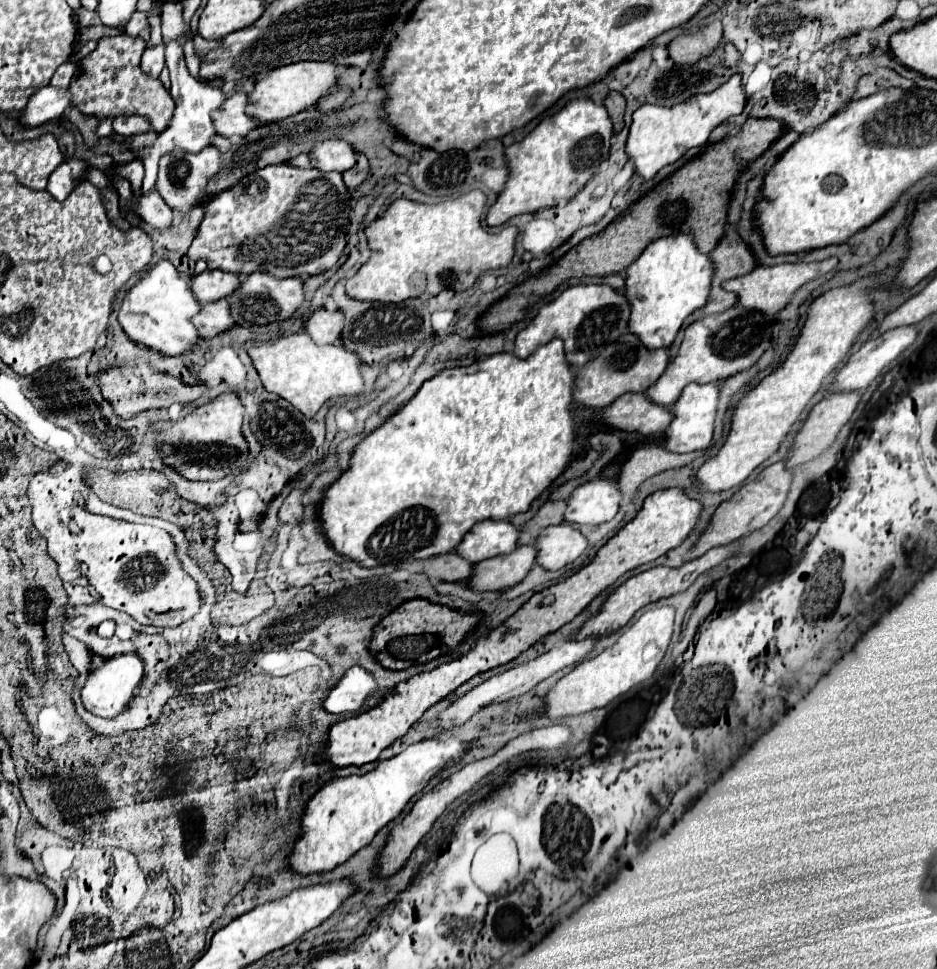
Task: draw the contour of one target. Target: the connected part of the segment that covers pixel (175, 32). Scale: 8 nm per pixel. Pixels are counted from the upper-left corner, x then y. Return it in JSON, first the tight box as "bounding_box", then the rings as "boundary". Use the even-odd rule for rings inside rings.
{"bounding_box":[161,3,185,39],"boundary":[[[165,3],[161,11],[161,29],[163,29],[163,39],[179,39],[185,33],[185,23],[183,23],[183,5],[181,3]]]}

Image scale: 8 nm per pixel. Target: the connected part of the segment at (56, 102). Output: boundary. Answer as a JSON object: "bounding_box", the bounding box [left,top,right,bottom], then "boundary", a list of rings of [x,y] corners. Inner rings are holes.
{"bounding_box":[21,87,71,127],"boundary":[[[45,87],[29,99],[29,107],[25,109],[21,123],[25,127],[37,127],[47,121],[63,117],[63,113],[71,107],[71,91],[69,87]]]}

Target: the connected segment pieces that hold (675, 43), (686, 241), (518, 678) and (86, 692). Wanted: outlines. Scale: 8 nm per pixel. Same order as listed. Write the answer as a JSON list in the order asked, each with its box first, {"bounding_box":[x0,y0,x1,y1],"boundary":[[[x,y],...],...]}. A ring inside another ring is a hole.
[{"bounding_box":[669,21,723,65],"boundary":[[[713,21],[711,25],[703,27],[693,35],[675,37],[669,43],[669,57],[677,65],[693,65],[699,59],[705,59],[709,53],[713,53],[719,47],[721,39],[723,39],[721,21]]]},{"bounding_box":[625,233,715,349],"boundary":[[[683,233],[683,235],[673,235],[673,237],[661,237],[657,241],[653,241],[643,255],[637,259],[637,263],[633,263],[627,269],[627,289],[625,295],[629,295],[629,303],[633,303],[633,315],[629,319],[629,331],[637,333],[637,337],[645,343],[645,347],[649,349],[667,349],[677,331],[681,329],[683,321],[697,309],[705,307],[711,299],[711,281],[715,275],[715,265],[709,253],[701,253],[695,245],[695,239],[691,233]]]},{"bounding_box":[439,637,599,729],"boundary":[[[587,637],[587,639],[581,639],[581,641],[579,641],[579,639],[567,639],[567,641],[555,645],[551,651],[539,655],[537,659],[527,661],[527,663],[523,663],[523,665],[517,665],[517,667],[513,667],[513,669],[509,669],[509,671],[505,671],[505,673],[501,673],[501,675],[491,677],[489,681],[485,681],[485,683],[481,683],[479,687],[471,689],[471,691],[469,691],[467,695],[463,695],[455,705],[451,705],[447,711],[443,711],[443,713],[439,715],[443,729],[449,729],[449,727],[453,727],[453,725],[459,725],[459,723],[467,721],[473,713],[477,713],[477,711],[483,709],[485,705],[501,703],[501,701],[507,701],[507,699],[513,699],[513,697],[519,697],[519,695],[531,691],[537,683],[541,683],[541,681],[547,679],[549,675],[557,673],[559,669],[571,667],[571,665],[575,665],[577,661],[585,659],[585,657],[593,651],[593,647],[595,647],[597,641],[599,641],[599,637]]]},{"bounding_box":[81,653,145,719],"boundary":[[[125,653],[125,655],[117,655],[117,657],[107,659],[103,667],[91,671],[85,687],[81,689],[81,699],[83,699],[85,709],[91,711],[93,715],[107,717],[107,719],[119,715],[135,697],[135,689],[141,685],[143,673],[145,673],[143,661],[139,659],[137,653]]]}]

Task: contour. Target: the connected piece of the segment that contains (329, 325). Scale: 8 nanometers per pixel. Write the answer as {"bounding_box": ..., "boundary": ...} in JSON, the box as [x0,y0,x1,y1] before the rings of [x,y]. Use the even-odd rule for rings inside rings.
{"bounding_box":[305,309,345,345],"boundary":[[[317,309],[305,323],[307,333],[321,345],[339,343],[343,327],[345,327],[345,315],[341,311],[327,311],[327,309]]]}

